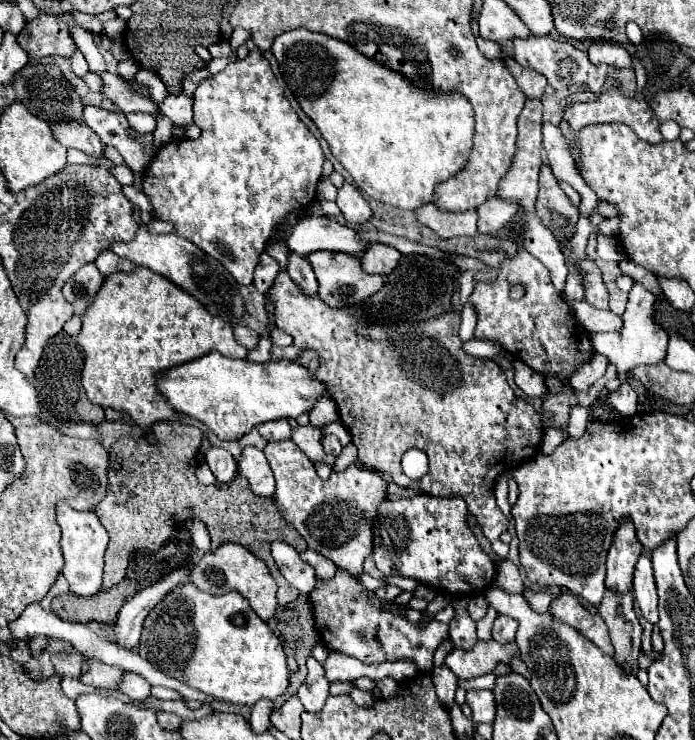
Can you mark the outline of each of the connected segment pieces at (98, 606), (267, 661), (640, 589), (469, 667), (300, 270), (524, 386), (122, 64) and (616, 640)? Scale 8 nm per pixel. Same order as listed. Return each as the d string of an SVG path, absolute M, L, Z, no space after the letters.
M122 580L120 584L112 586L110 590L100 590L96 596L82 598L76 594L64 594L56 596L52 600L52 612L58 614L62 620L72 622L114 622L114 616L118 614L124 600L134 596L138 592L138 584L132 580Z
M184 584L182 588L176 588L176 592L166 596L166 600L162 600L162 604L158 604L154 612L150 612L150 616L144 620L138 654L154 664L158 670L188 684L190 688L230 704L252 706L260 698L276 700L286 692L290 676L280 640L274 636L274 632L270 632L268 624L256 616L244 596L238 596L238 592L210 596L198 590L194 584Z
M640 556L634 572L634 596L636 602L640 604L640 610L644 618L652 624L658 622L658 594L656 594L656 584L654 584L654 570L652 562L648 556Z
M478 640L470 650L454 648L448 654L446 664L460 680L470 680L470 678L492 672L498 662L510 664L514 656L520 656L516 642L498 644L496 640L488 640L488 642Z
M294 252L290 254L288 274L304 294L310 294L310 296L316 294L316 276L314 276L310 264L304 258L298 258Z
M514 360L514 382L526 396L542 396L542 392L546 392L544 378L530 366L522 364L522 360Z
M126 58L126 60L120 60L118 62L118 74L130 84L130 80L134 78L134 74L138 72L138 64L134 64L134 60L130 60L130 58Z
M606 590L600 602L600 616L608 626L610 640L614 644L614 660L620 668L630 674L638 672L638 654L640 654L640 636L642 628L632 608L632 592L618 594Z

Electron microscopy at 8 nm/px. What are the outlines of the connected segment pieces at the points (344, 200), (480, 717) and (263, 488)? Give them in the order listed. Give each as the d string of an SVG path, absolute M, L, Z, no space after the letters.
M344 182L344 186L338 190L336 204L340 206L344 218L346 218L350 224L358 224L358 226L360 226L360 224L368 222L368 218L372 216L366 198L360 194L360 190L358 190L354 184Z
M470 690L466 694L466 702L472 708L472 720L476 724L494 720L494 716L496 716L496 702L494 702L492 690Z
M246 446L242 450L240 462L238 462L238 474L246 476L250 482L252 492L264 498L272 498L276 492L276 482L272 476L272 470L268 466L268 460L262 450L254 446Z

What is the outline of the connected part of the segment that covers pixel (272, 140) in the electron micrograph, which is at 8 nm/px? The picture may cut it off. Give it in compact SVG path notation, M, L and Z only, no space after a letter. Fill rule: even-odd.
M250 50L246 58L236 58L234 62L230 62L220 74L216 76L208 76L206 80L202 80L192 96L194 100L194 122L196 126L202 130L202 134L192 140L192 138L174 138L170 140L168 144L164 144L152 164L148 166L146 174L144 174L144 180L142 180L142 190L144 194L148 196L150 204L152 204L152 216L158 218L158 220L166 220L166 222L172 222L174 224L174 232L190 242L194 242L200 250L204 250L206 254L210 254L212 258L216 258L218 262L222 262L226 266L226 270L238 280L238 284L242 286L248 286L252 284L252 272L258 264L258 256L264 252L268 240L272 238L272 234L276 232L276 228L286 220L286 216L294 210L304 210L306 206L310 206L310 202L314 200L316 196L316 184L318 180L322 178L322 162L324 162L324 154L322 154L322 148L320 148L320 142L316 140L316 136L306 128L306 124L296 116L296 112L292 110L290 102L286 100L284 96L284 90L280 88L280 84L276 82L274 78L274 72L272 72L272 66L270 62L262 56L260 50Z

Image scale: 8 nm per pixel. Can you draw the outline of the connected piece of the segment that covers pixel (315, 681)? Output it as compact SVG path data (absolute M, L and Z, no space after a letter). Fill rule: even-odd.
M308 656L308 676L298 688L298 698L302 700L306 712L318 712L324 706L328 698L328 688L330 682L324 676L324 666L314 656Z

